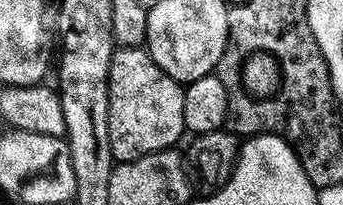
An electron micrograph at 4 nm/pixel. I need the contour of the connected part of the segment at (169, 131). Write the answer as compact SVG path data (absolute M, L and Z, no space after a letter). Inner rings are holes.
M121 51L109 67L109 117L107 120L107 144L117 163L140 161L141 158L156 155L174 148L173 144L186 132L183 123L184 88L178 82L170 81L145 51Z

